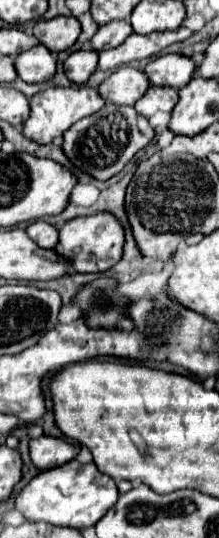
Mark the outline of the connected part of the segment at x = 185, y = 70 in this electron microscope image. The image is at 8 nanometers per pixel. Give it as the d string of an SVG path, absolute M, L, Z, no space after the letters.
M167 53L151 63L147 63L145 73L149 75L151 83L163 87L185 87L197 73L197 63L193 57L183 53Z

